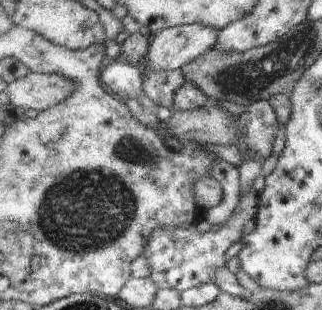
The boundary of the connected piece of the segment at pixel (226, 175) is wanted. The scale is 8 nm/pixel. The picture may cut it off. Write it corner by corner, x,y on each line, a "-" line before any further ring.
219,161
213,165
211,176
218,179
224,187
223,201
207,211
207,219
217,224
227,223
227,220
237,211
239,197
241,197
241,175
239,166
231,165
225,161

